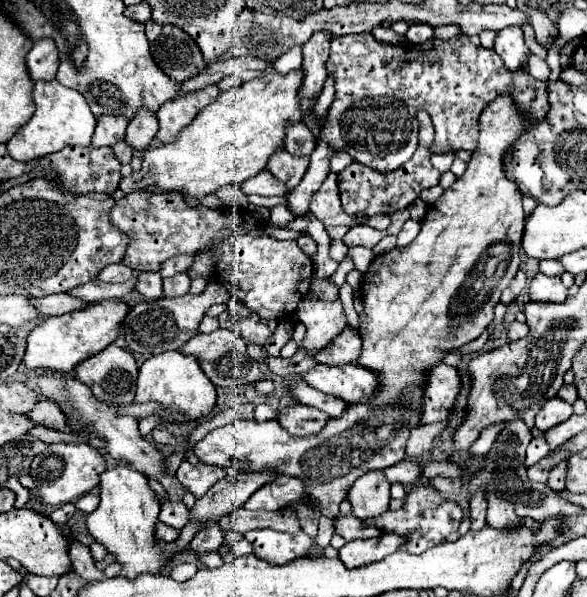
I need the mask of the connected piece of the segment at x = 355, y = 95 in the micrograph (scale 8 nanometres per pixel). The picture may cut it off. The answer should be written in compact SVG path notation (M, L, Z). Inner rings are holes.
M370 32L352 34L352 36L338 36L332 38L330 56L326 62L328 72L334 72L336 78L336 96L328 110L328 120L324 124L324 132L320 144L310 154L310 166L300 180L300 184L288 192L286 206L294 216L302 216L308 212L308 204L312 194L322 186L324 178L330 172L330 154L334 150L348 152L356 162L370 166L378 172L392 172L408 162L418 146L418 122L416 110L428 110L434 122L435 138L433 153L442 154L458 152L458 150L474 150L478 142L478 118L484 106L494 100L496 96L508 92L514 96L516 104L532 116L534 122L540 122L548 112L548 86L532 78L528 72L508 72L500 56L494 50L474 46L468 36L460 34L450 40L432 38L424 44L382 44L376 42Z

